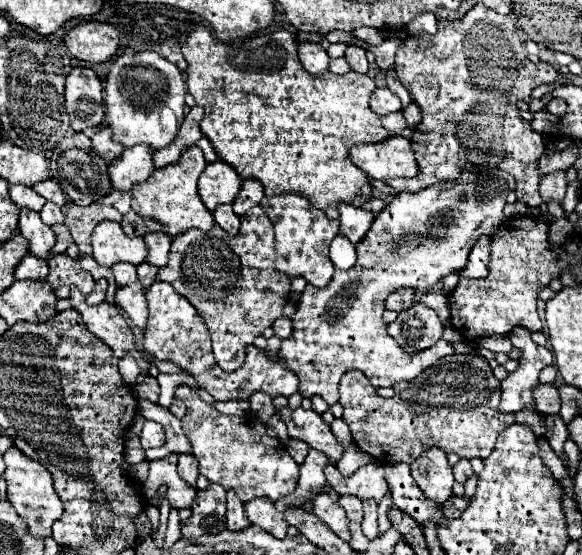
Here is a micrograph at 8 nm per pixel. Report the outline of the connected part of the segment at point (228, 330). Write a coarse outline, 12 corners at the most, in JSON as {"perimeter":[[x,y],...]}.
{"perimeter":[[262,206],[238,236],[176,236],[156,280],[200,312],[216,362],[234,372],[282,316]]}

